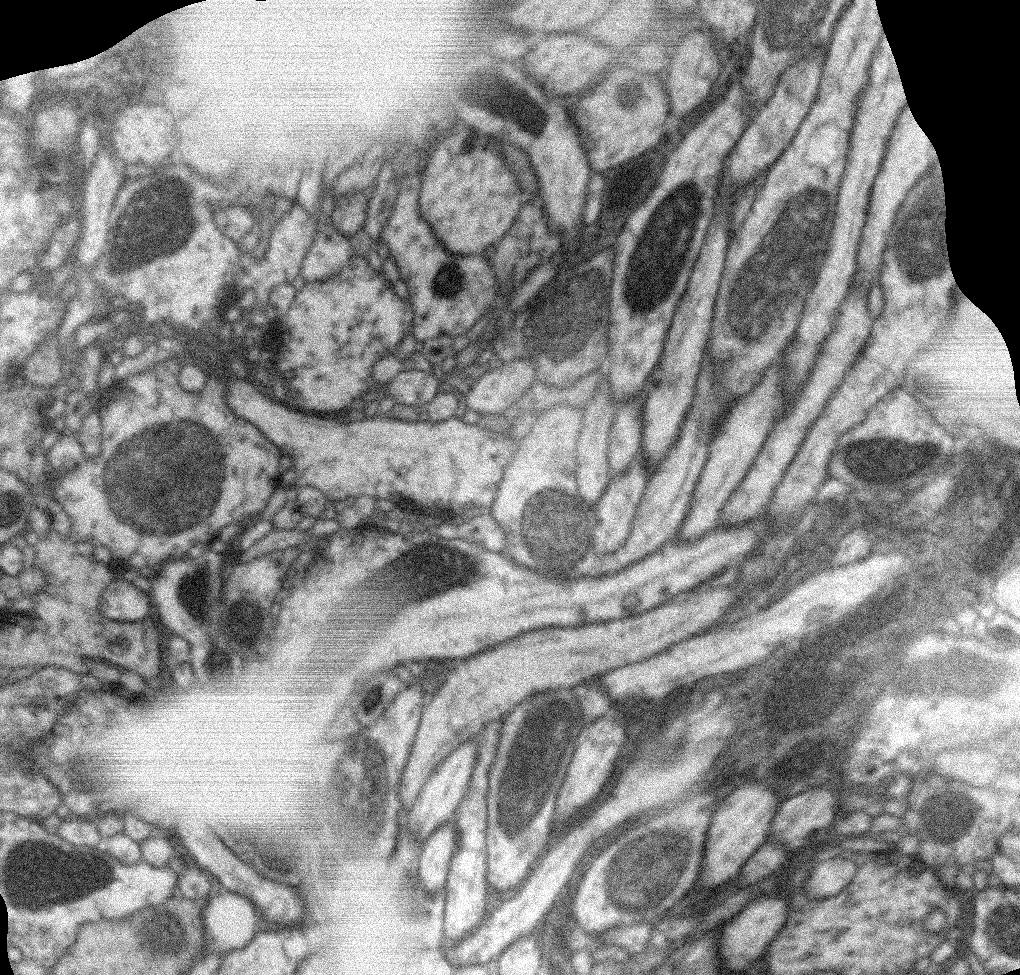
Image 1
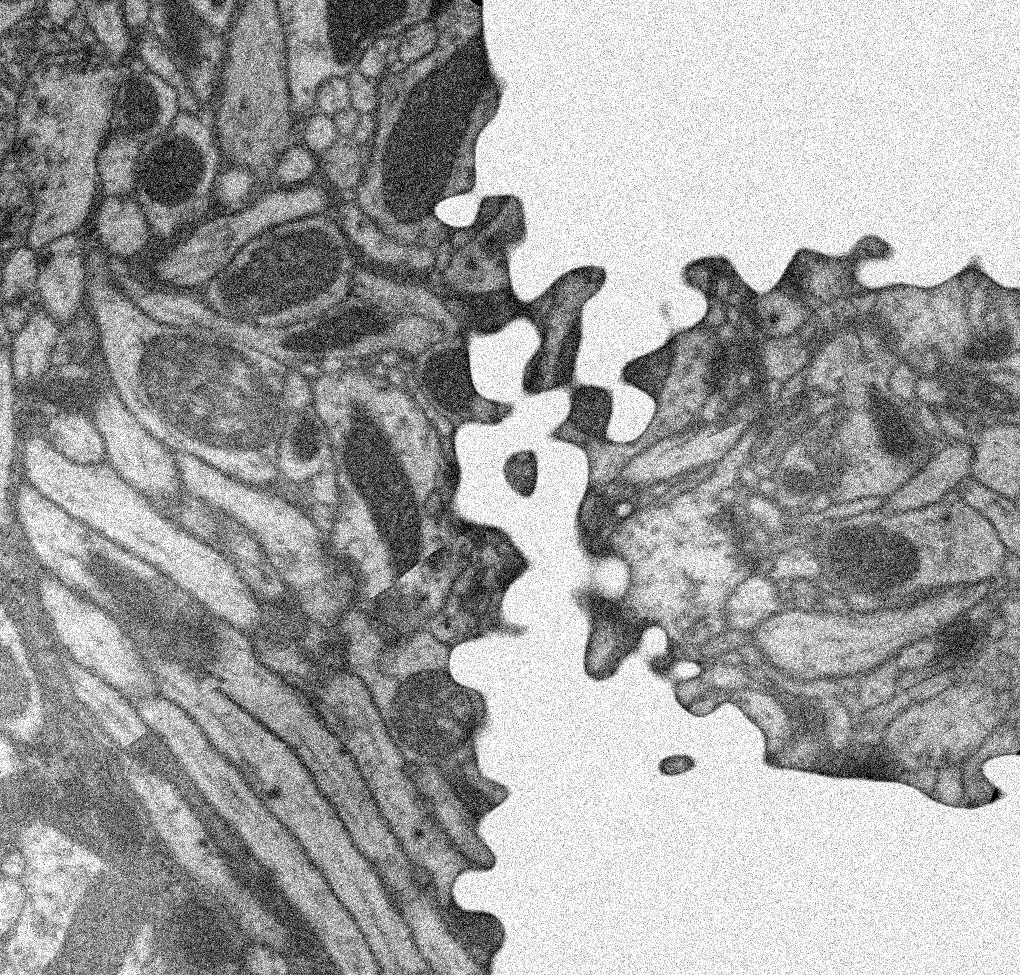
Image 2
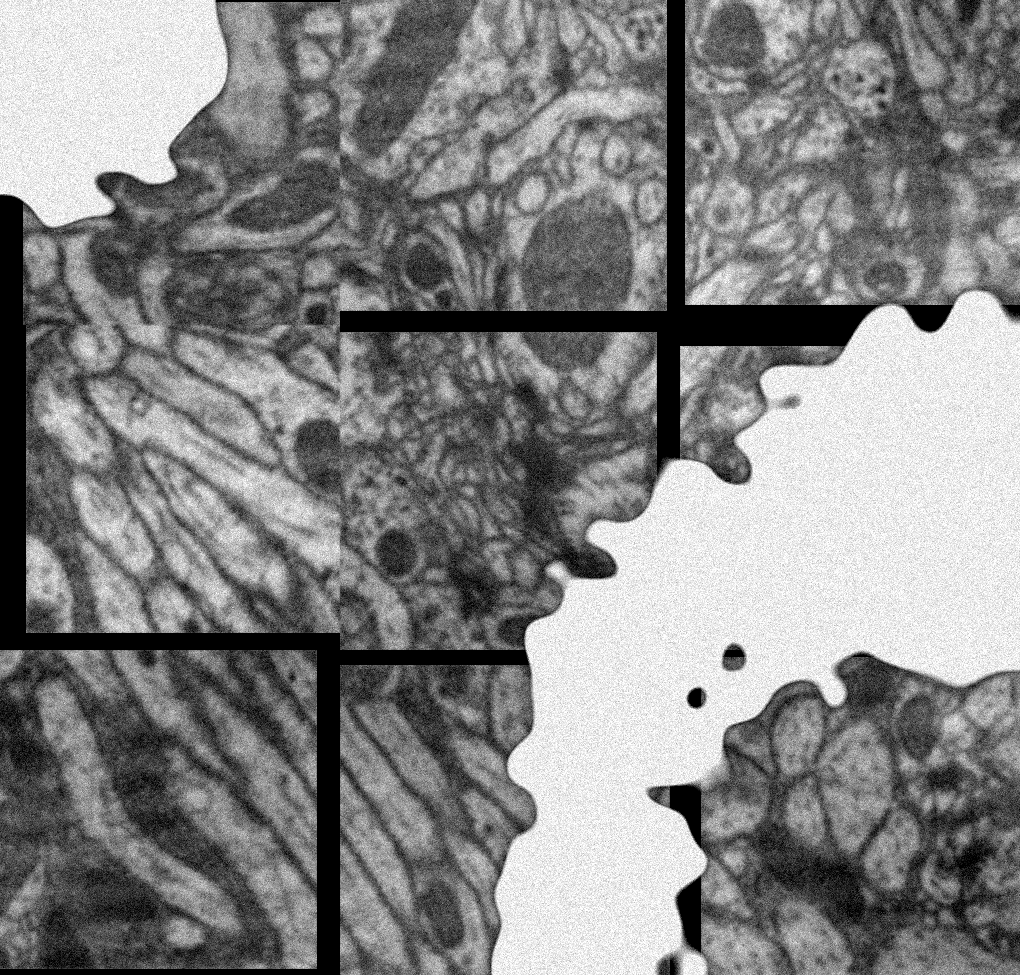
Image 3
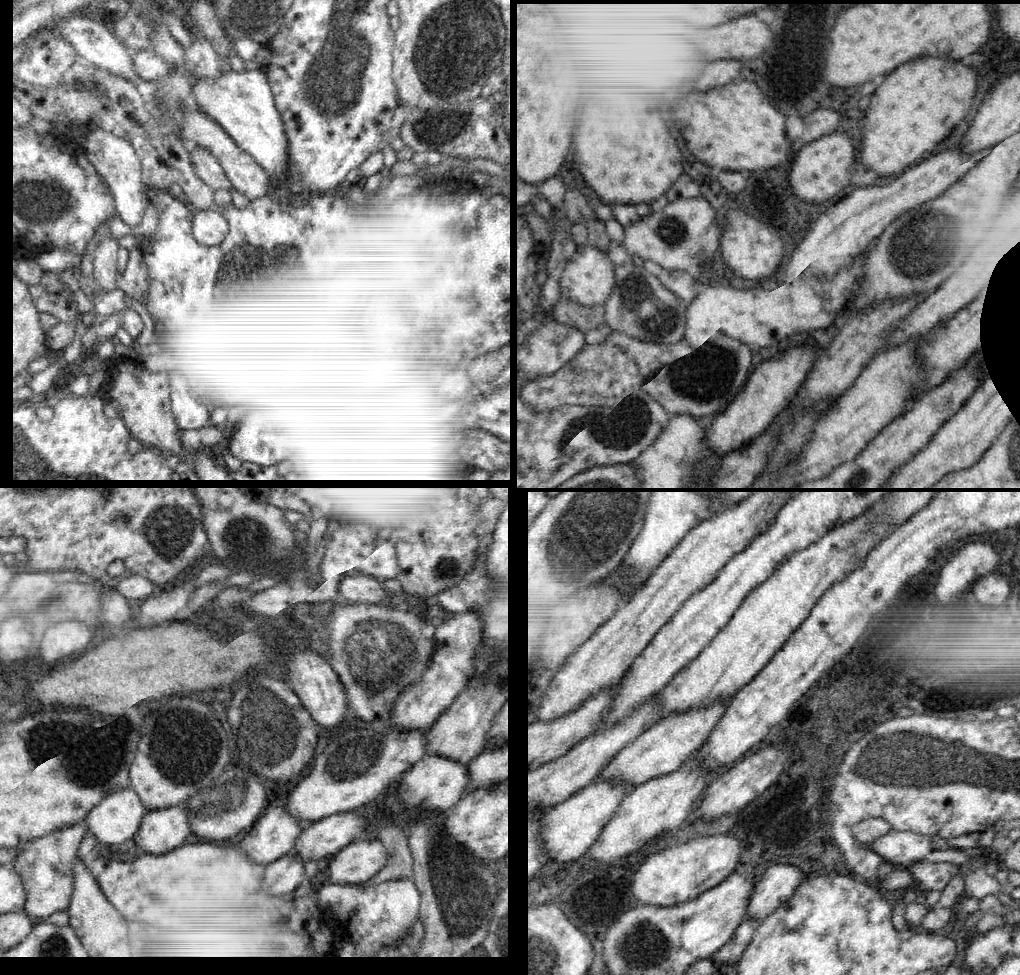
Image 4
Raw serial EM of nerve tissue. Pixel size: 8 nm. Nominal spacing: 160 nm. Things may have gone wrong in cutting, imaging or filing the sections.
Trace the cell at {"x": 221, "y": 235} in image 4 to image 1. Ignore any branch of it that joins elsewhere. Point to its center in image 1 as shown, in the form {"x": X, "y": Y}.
{"x": 66, "y": 453}

